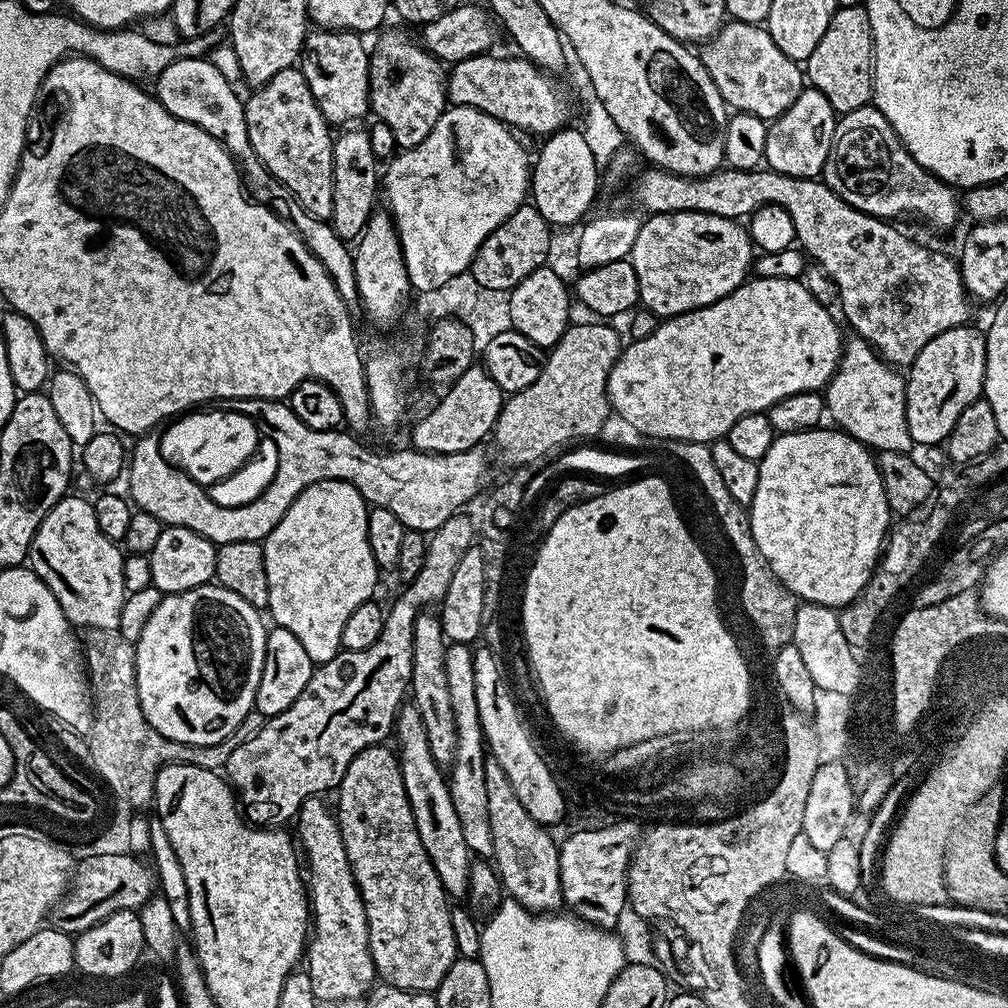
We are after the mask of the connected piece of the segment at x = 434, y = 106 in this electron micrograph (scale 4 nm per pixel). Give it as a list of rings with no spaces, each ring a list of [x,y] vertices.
[[[383,32],[375,37],[376,49],[371,49],[368,58],[370,112],[390,126],[397,149],[413,148],[434,130],[434,122],[444,113],[446,68],[438,57],[428,53],[419,39],[411,40],[404,32]]]

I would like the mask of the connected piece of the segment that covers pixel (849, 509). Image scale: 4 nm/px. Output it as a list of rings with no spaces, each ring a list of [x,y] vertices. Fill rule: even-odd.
[[[827,426],[812,428],[809,432],[795,432],[785,436],[777,435],[770,450],[758,461],[760,473],[758,474],[758,490],[754,490],[754,498],[750,505],[750,519],[752,522],[752,537],[762,554],[762,558],[770,566],[774,575],[787,586],[801,601],[810,604],[821,604],[827,608],[845,608],[852,600],[857,600],[860,592],[872,579],[872,573],[877,571],[878,561],[882,556],[882,549],[890,531],[890,513],[886,502],[886,490],[882,486],[882,478],[878,474],[876,457],[865,445],[855,440],[843,430],[831,432]]]

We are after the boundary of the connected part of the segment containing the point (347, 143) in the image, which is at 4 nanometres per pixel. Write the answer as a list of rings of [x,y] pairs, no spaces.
[[[348,126],[341,136],[332,142],[332,181],[334,182],[334,206],[330,223],[340,239],[352,242],[359,237],[374,209],[377,207],[378,189],[382,184],[382,168],[374,150],[370,150],[370,138],[360,126]]]

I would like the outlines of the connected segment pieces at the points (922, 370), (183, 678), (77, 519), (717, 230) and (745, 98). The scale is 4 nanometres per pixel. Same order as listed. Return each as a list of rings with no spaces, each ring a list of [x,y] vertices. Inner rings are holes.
[[[961,326],[951,328],[938,338],[926,342],[918,354],[918,358],[912,363],[906,372],[906,418],[908,419],[908,433],[913,445],[940,444],[947,441],[950,430],[954,430],[954,422],[958,422],[958,414],[970,406],[970,402],[981,399],[984,391],[984,367],[986,366],[986,336],[973,326]]]
[[[215,582],[194,590],[174,592],[161,599],[158,610],[154,610],[150,622],[146,622],[146,630],[142,630],[142,638],[135,642],[136,693],[146,722],[150,722],[158,734],[174,742],[206,746],[225,740],[242,718],[253,711],[269,633],[260,616],[263,615],[250,606],[250,602],[242,602],[238,594],[230,594],[230,590]]]
[[[72,495],[62,497],[50,514],[42,518],[42,526],[38,526],[32,539],[27,563],[36,576],[46,582],[54,598],[58,598],[58,606],[62,606],[69,624],[80,630],[116,630],[126,595],[122,582],[125,553],[117,541],[106,538],[106,534],[98,530],[92,500]]]
[[[657,212],[641,223],[638,238],[634,238],[631,261],[638,274],[640,304],[661,318],[680,316],[702,306],[718,302],[749,279],[754,264],[754,245],[743,223],[722,218],[718,214],[701,212]]]
[[[729,19],[710,39],[703,41],[698,55],[729,109],[749,112],[765,122],[777,120],[806,86],[801,65],[786,58],[774,46],[767,27],[759,24]]]

